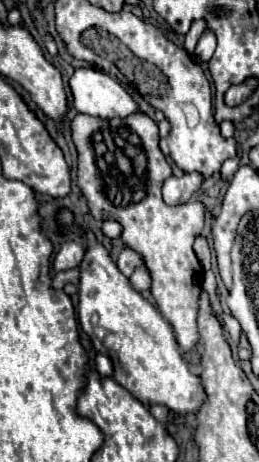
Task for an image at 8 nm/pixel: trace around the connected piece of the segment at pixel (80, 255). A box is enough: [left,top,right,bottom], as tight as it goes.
[54,241,84,271]

